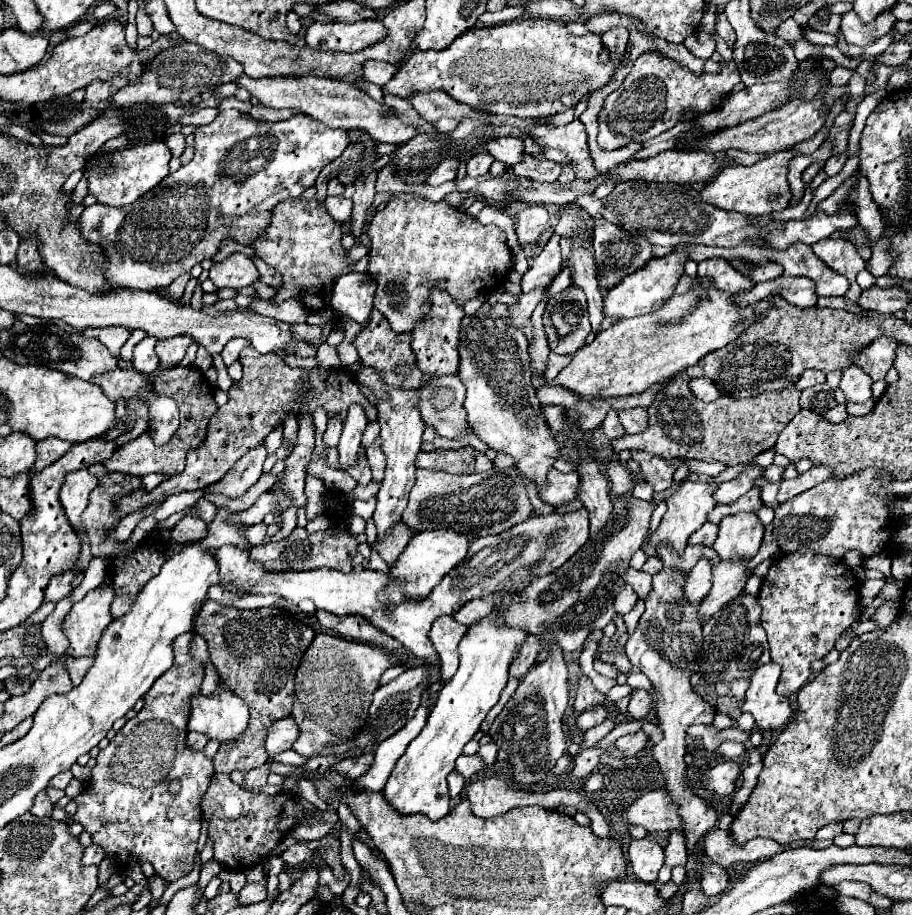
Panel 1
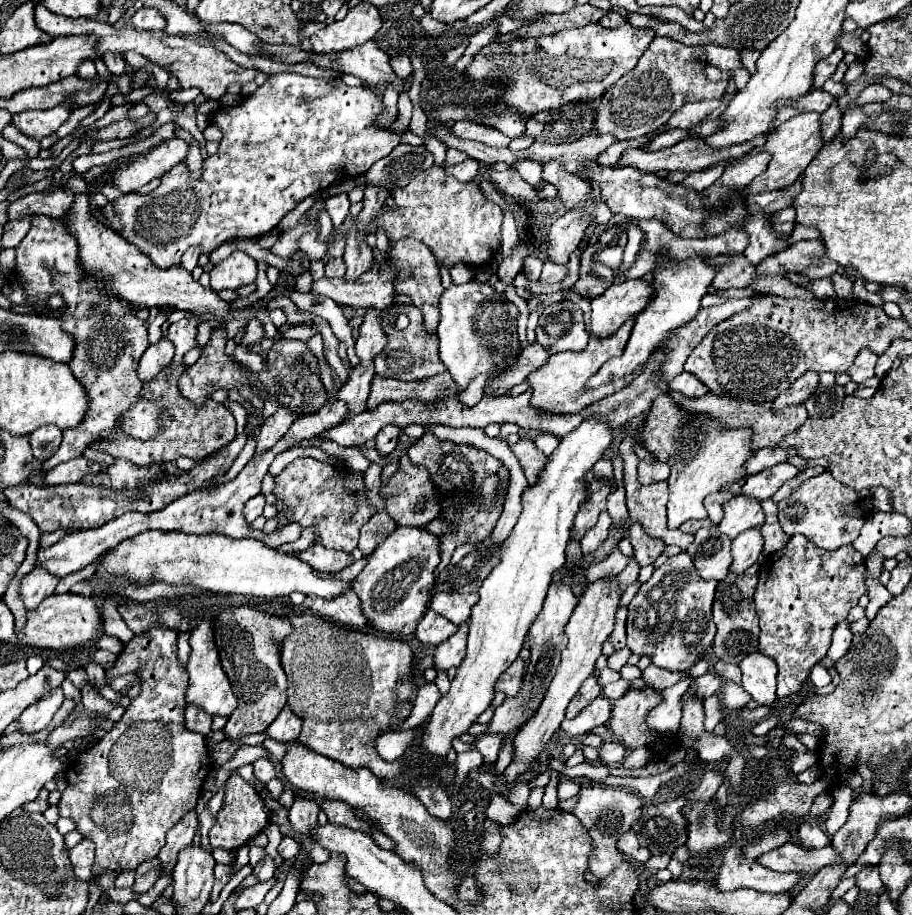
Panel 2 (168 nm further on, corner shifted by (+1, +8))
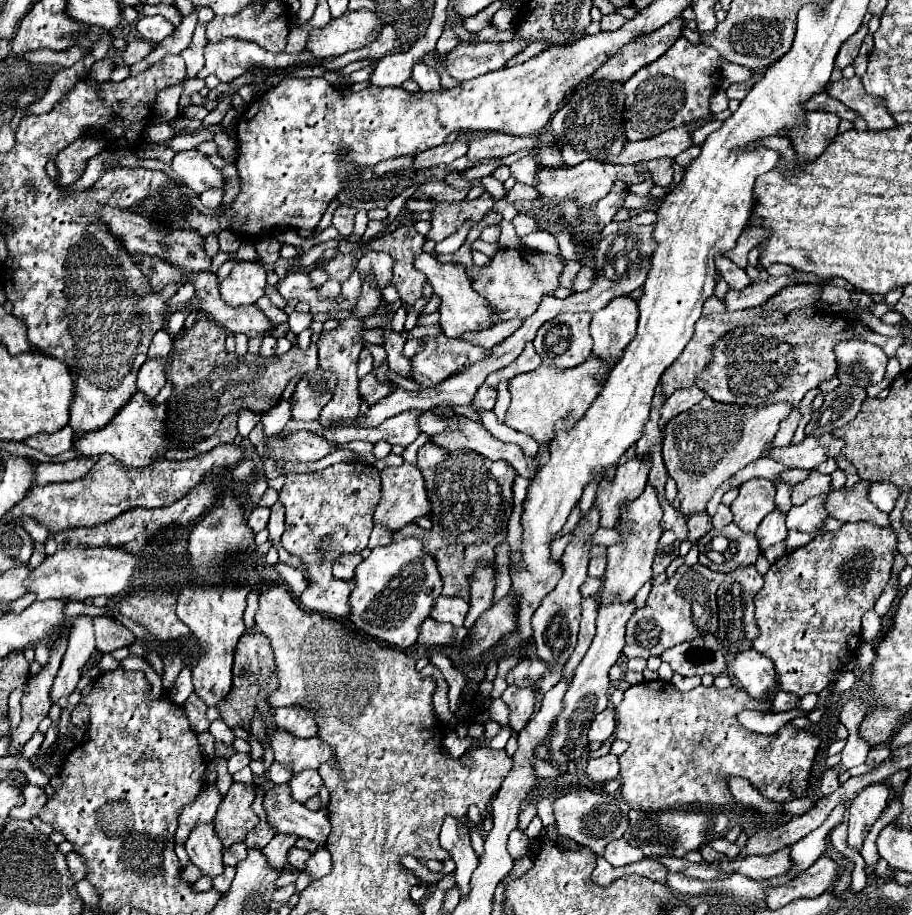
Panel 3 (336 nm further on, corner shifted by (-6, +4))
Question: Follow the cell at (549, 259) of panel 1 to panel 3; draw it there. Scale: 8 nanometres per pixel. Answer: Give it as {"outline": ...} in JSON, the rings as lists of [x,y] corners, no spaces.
{"outline":[[[615,183],[611,193],[607,197],[603,197],[601,201],[597,201],[597,207],[595,207],[597,227],[605,227],[609,221],[613,221],[613,215],[617,213],[617,207],[623,201],[625,193],[627,193],[627,187],[623,183]]]}

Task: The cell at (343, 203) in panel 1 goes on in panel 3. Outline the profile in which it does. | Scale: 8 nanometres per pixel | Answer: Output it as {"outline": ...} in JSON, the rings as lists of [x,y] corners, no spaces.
{"outline":[[[339,205],[335,215],[333,215],[333,225],[337,227],[337,231],[341,233],[341,237],[347,237],[353,231],[353,219],[355,219],[357,209],[353,209],[351,205]]]}

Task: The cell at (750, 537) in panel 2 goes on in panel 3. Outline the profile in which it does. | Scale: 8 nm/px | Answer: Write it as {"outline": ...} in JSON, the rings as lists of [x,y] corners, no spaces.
{"outline":[[[775,509],[773,513],[769,513],[765,517],[765,521],[761,521],[759,529],[757,529],[757,541],[761,545],[761,551],[765,551],[771,545],[777,545],[781,541],[785,541],[787,537],[787,527],[785,527],[785,515]]]}

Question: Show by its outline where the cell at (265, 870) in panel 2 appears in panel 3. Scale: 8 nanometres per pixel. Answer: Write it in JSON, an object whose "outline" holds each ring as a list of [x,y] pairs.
{"outline":[[[275,835],[265,847],[263,847],[263,855],[267,857],[269,865],[277,871],[283,871],[287,865],[287,851],[295,845],[297,837],[293,835]]]}

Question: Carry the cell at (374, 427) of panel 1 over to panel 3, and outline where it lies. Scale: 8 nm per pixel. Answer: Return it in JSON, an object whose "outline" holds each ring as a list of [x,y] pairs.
{"outline":[[[373,373],[365,375],[359,383],[359,395],[369,403],[377,403],[381,397],[387,397],[395,389],[395,383],[391,381],[379,381]]]}

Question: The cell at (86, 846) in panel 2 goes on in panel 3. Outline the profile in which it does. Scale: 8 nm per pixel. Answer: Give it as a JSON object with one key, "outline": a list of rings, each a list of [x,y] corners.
{"outline":[[[71,851],[71,853],[67,855],[67,865],[69,865],[69,871],[73,873],[73,879],[75,879],[75,881],[85,879],[87,865],[85,865],[85,859],[83,859],[81,855],[77,855],[75,851]]]}

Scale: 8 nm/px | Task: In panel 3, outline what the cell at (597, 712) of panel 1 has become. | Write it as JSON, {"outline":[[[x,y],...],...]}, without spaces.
{"outline":[[[607,707],[605,711],[601,711],[593,723],[591,723],[591,729],[589,729],[589,741],[601,741],[605,743],[615,731],[615,709],[613,707]]]}

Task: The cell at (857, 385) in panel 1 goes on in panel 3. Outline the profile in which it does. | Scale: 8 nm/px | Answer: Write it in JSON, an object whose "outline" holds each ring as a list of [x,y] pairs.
{"outline":[[[843,341],[835,347],[839,359],[837,377],[845,385],[869,387],[885,377],[887,355],[881,347],[867,341]]]}

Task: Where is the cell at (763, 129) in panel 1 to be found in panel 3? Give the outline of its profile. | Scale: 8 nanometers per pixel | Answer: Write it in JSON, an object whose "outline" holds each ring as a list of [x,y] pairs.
{"outline":[[[663,157],[657,161],[641,161],[635,165],[615,165],[615,163],[599,163],[599,161],[583,161],[577,167],[563,167],[563,169],[539,169],[539,183],[537,183],[537,191],[541,195],[541,199],[545,203],[549,201],[559,201],[559,199],[577,199],[583,201],[587,205],[597,203],[601,197],[605,197],[609,193],[609,189],[613,187],[613,181],[629,181],[631,185],[637,185],[641,181],[645,181],[645,175],[651,175],[655,185],[667,187],[673,183],[673,169],[675,161],[671,157]]]}

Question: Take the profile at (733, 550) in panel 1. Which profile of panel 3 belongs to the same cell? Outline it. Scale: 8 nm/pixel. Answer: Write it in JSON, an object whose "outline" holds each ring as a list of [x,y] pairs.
{"outline":[[[753,479],[739,487],[737,499],[731,503],[733,523],[743,533],[755,533],[759,523],[775,509],[775,485],[767,479]]]}

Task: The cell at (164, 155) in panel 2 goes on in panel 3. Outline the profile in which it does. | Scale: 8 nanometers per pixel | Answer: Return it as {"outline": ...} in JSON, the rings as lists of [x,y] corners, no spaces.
{"outline":[[[197,149],[179,151],[171,161],[171,169],[181,177],[181,185],[193,193],[203,193],[209,187],[223,187],[221,171]]]}

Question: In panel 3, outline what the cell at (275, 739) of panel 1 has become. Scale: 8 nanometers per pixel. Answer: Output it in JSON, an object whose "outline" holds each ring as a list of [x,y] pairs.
{"outline":[[[279,707],[273,713],[277,729],[293,733],[295,737],[315,737],[317,723],[303,707]]]}

